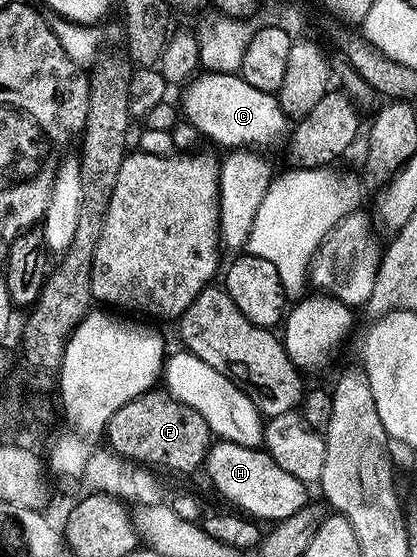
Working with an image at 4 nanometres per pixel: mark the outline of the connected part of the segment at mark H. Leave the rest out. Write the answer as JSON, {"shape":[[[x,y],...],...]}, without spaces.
{"shape":[[[216,440],[208,450],[203,469],[225,498],[237,503],[245,515],[263,523],[276,523],[288,519],[309,502],[308,486],[284,470],[269,467],[268,456],[260,448]]]}

